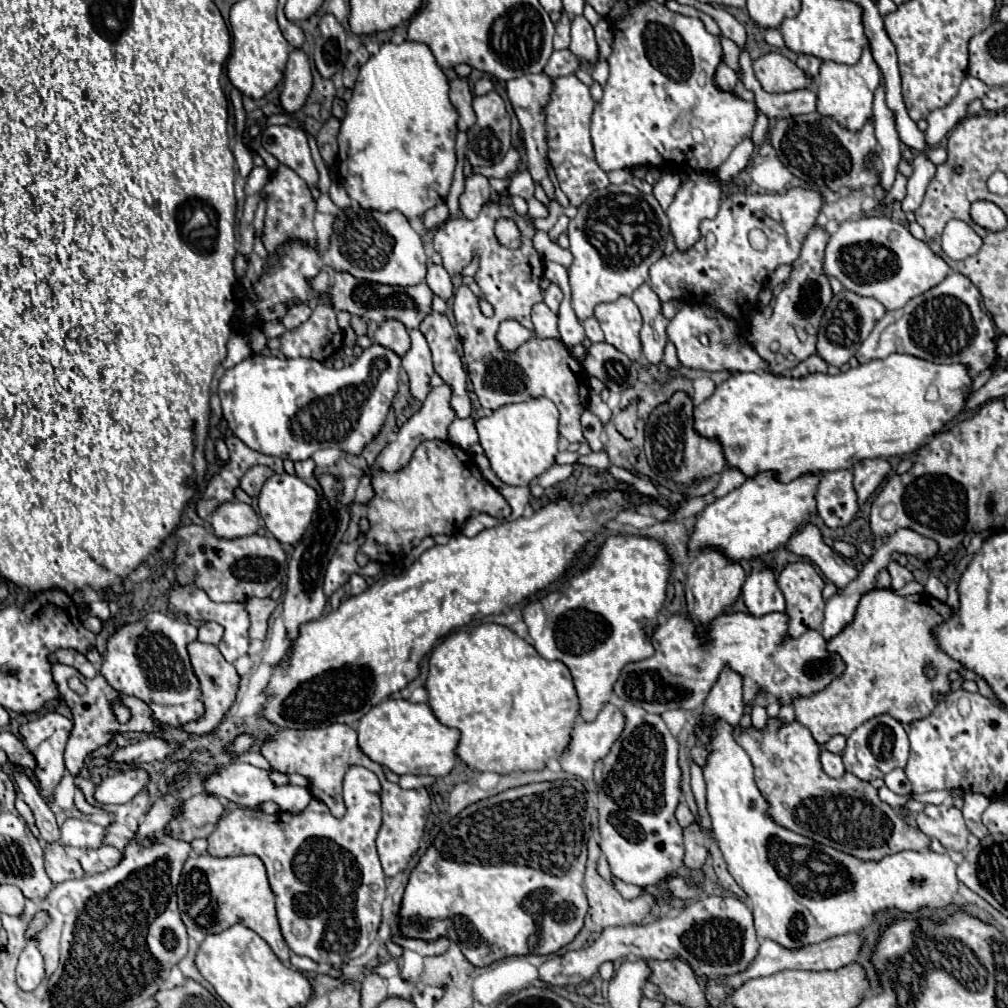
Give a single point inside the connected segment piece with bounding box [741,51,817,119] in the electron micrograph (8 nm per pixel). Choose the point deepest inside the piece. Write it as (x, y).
(799, 101)

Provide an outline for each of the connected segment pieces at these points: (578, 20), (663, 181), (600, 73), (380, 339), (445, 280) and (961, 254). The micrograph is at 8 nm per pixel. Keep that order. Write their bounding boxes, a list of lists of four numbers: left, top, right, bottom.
[[569,15,597,63],[653,173,681,209],[591,61,609,87],[373,319,409,355],[427,263,453,299],[943,219,983,259]]

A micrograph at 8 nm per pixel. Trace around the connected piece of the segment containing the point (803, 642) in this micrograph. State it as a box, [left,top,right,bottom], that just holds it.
[613,613,843,713]

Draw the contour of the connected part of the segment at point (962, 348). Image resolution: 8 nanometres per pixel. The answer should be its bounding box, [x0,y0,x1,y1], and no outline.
[857,273,999,377]

